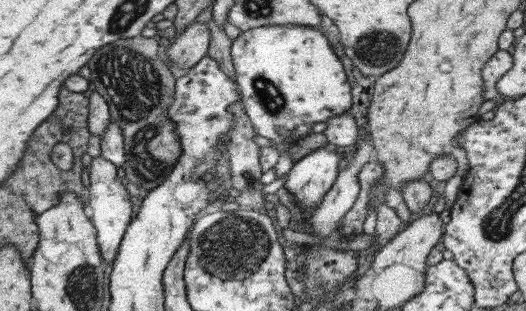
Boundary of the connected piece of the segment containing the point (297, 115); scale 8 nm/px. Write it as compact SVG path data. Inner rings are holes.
M268 25L242 31L237 38L232 40L231 59L233 62L235 78L241 91L243 108L245 109L250 122L253 124L257 134L265 136L274 142L274 148L276 148L279 153L282 151L288 152L298 140L301 138L304 139L306 135L310 134L310 127L313 124L316 124L317 122L325 122L325 120L337 117L351 108L351 86L347 72L344 71L342 62L336 57L336 54L332 52L328 40L324 38L324 35L317 28L304 25Z

